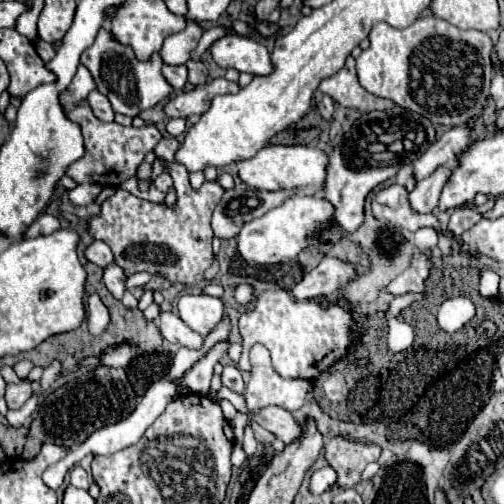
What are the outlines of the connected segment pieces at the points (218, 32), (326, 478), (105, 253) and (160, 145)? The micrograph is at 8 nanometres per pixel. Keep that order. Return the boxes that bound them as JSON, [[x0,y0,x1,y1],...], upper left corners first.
[[193,26,227,60],[309,466,337,494],[85,242,115,268],[153,136,179,162]]

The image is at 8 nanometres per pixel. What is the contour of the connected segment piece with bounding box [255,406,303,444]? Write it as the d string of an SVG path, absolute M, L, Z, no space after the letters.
M269 406L269 408L263 408L263 412L255 418L263 428L267 428L269 432L273 432L279 440L283 440L285 444L291 444L295 440L301 438L303 434L303 428L301 428L301 422L297 422L293 418L291 412L283 410L283 408L277 408L277 406Z

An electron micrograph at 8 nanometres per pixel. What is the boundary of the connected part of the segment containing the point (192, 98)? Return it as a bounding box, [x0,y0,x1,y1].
[163,78,239,118]

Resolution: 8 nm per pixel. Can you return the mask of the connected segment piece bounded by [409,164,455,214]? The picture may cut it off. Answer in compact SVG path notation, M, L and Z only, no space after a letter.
M455 164L451 166L441 166L437 168L437 172L433 172L433 176L421 180L415 190L409 194L409 200L411 200L411 208L413 212L417 214L429 214L437 208L437 200L439 200L439 194L441 194L441 188L445 186L451 170L453 170Z

